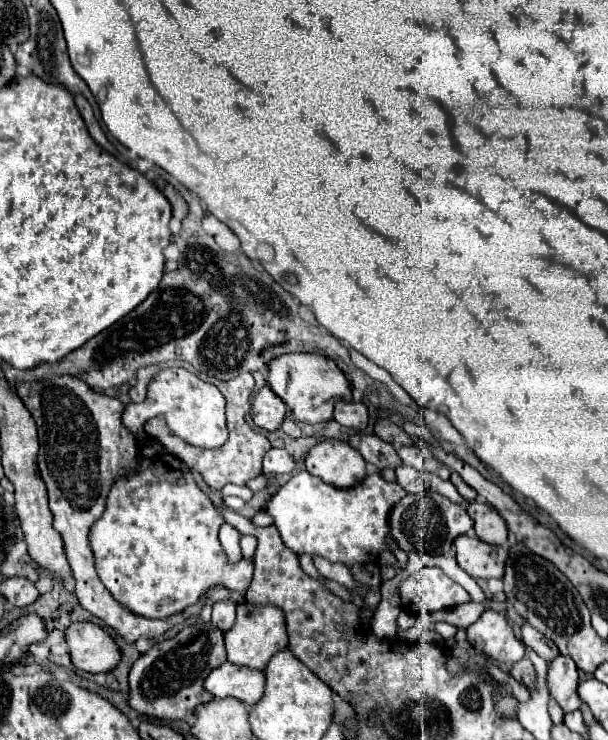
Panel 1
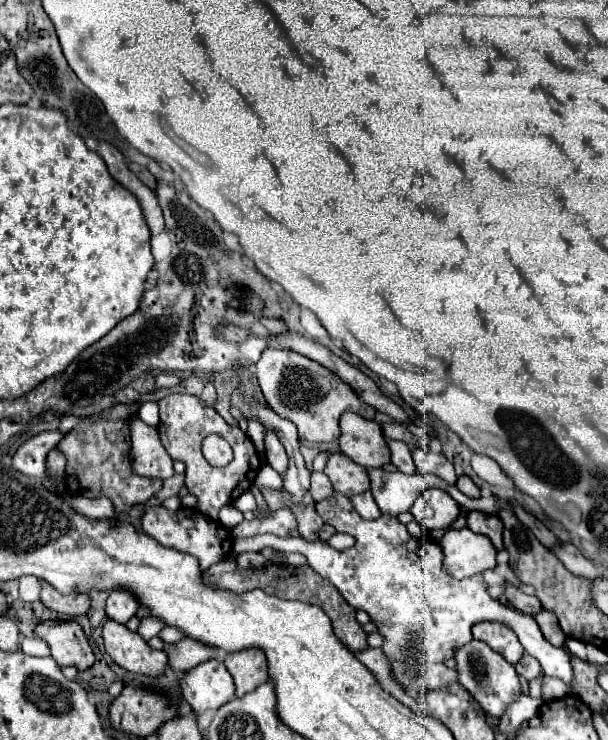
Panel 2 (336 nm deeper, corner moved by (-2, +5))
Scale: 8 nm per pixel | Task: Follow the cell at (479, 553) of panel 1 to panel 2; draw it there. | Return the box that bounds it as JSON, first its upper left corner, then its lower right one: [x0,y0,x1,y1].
[440,527,496,579]

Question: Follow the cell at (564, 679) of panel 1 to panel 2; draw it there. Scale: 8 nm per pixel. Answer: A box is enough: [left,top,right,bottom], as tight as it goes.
[534,609,566,647]

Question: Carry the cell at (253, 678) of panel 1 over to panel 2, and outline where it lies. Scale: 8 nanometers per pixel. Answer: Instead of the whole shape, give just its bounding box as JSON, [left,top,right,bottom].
[182,659,236,713]

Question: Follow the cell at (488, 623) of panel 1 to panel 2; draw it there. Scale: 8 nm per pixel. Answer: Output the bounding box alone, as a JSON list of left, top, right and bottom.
[472,621,522,665]

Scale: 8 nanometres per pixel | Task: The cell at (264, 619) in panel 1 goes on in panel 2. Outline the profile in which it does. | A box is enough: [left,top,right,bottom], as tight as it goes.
[224,649,268,697]

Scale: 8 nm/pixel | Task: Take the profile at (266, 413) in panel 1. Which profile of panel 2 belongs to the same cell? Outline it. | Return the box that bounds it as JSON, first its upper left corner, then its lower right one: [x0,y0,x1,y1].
[264,429,288,475]

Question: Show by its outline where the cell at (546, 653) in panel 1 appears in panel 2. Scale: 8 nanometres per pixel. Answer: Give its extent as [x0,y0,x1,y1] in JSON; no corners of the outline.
[506,585,542,615]

